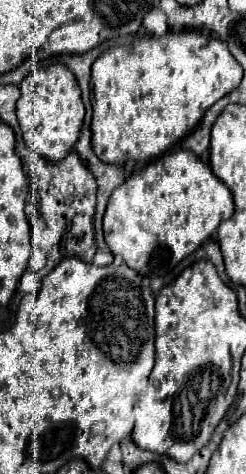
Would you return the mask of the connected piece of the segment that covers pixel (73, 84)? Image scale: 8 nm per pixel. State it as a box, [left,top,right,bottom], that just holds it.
[17,64,85,162]

